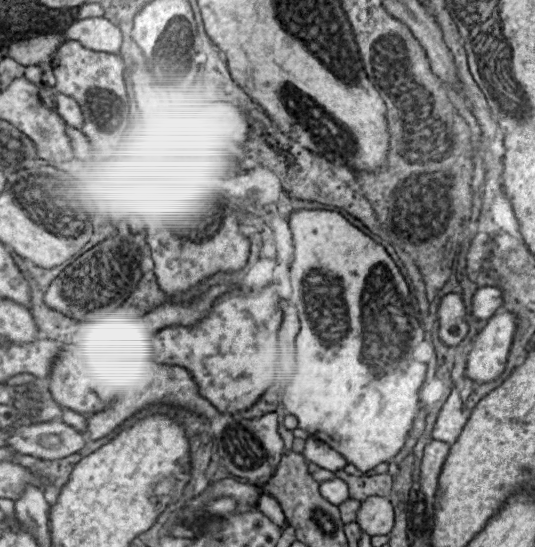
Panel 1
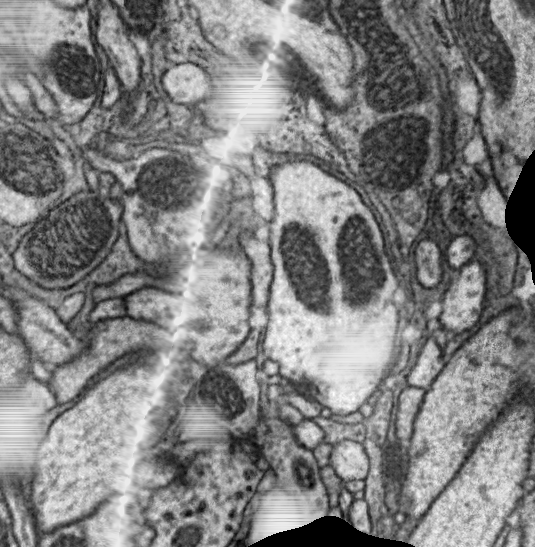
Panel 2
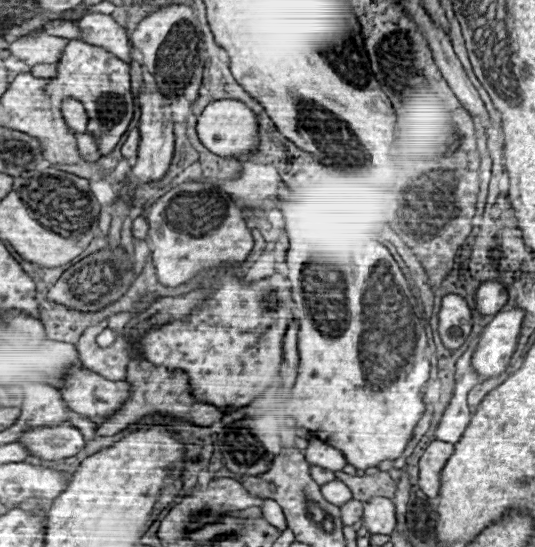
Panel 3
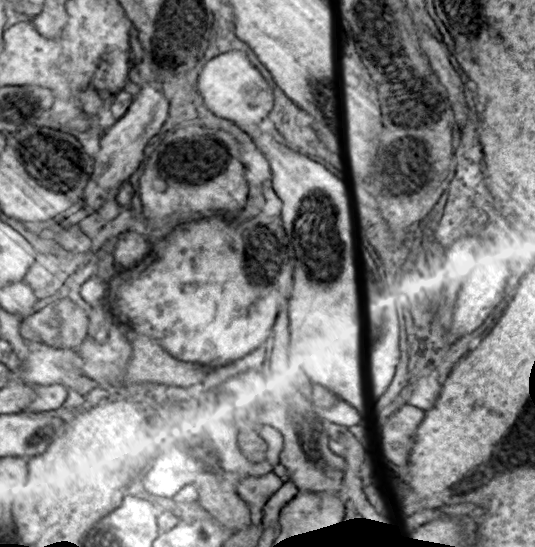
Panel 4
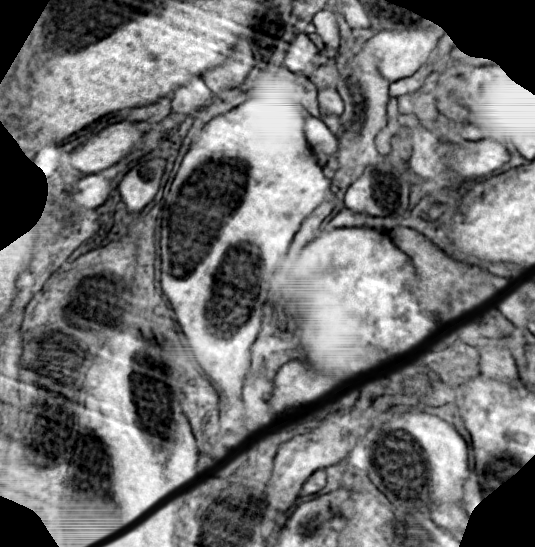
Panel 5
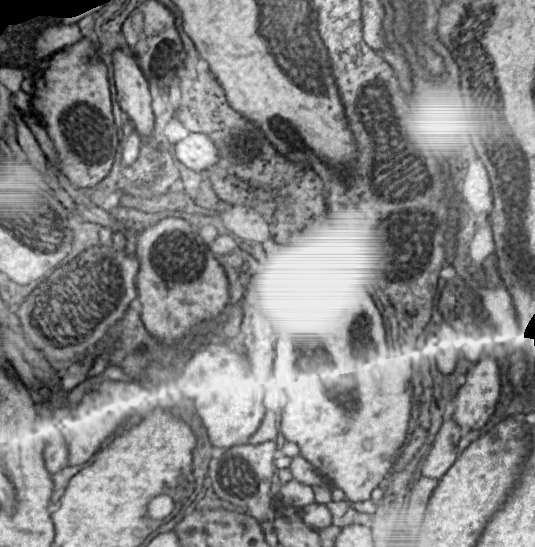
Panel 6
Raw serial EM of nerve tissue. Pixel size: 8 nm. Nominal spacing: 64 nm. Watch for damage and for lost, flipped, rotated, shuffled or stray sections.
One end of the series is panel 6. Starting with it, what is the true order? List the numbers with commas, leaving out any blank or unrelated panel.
6, 2, 1, 3, 5, 4

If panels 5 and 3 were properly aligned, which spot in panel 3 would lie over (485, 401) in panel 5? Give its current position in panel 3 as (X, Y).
(25, 304)

